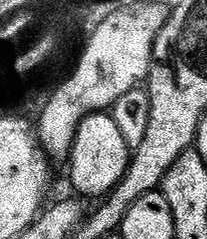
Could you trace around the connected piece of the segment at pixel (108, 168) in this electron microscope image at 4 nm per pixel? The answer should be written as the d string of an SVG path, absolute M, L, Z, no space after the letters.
M93 111L80 118L76 134L66 158L68 164L68 181L80 193L100 193L106 195L122 179L128 166L130 146L122 139L118 123L114 123L111 112Z

